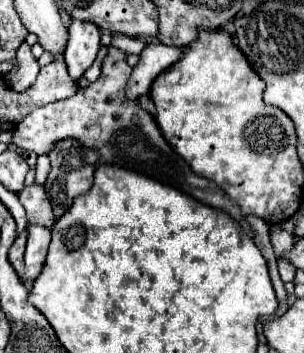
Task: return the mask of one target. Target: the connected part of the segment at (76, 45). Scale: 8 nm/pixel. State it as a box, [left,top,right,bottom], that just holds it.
[65,20,101,82]

